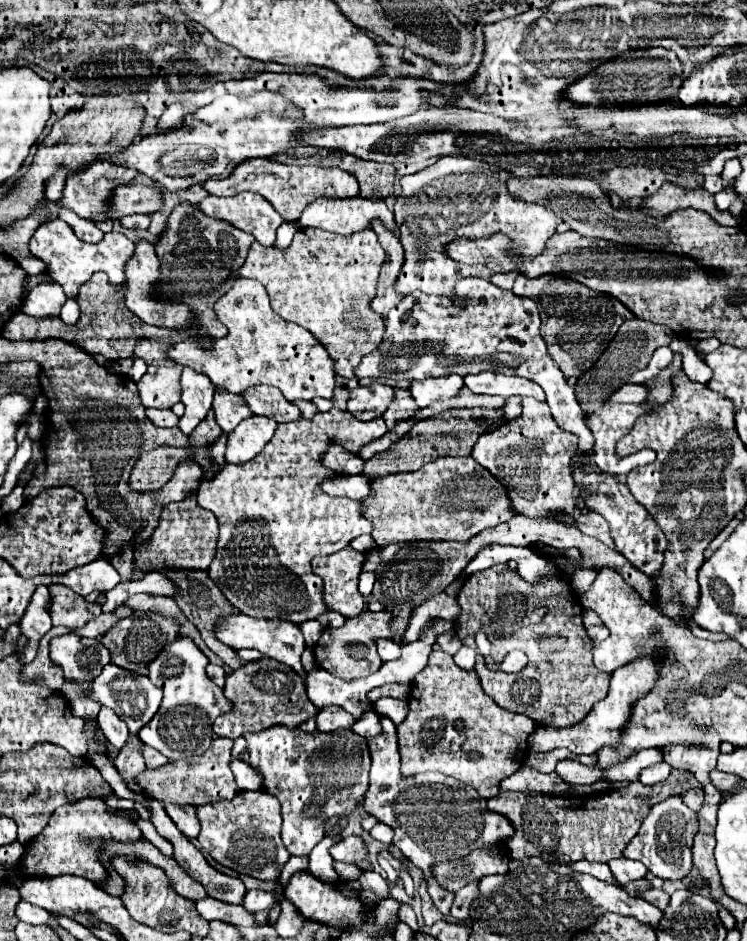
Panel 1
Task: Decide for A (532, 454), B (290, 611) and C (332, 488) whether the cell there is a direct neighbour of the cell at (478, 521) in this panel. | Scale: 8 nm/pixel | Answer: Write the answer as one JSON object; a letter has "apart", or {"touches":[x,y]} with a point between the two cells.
{"A":{"touches":[497,479]},"B":{"touches":[366,517]},"C":{"touches":[371,491]}}

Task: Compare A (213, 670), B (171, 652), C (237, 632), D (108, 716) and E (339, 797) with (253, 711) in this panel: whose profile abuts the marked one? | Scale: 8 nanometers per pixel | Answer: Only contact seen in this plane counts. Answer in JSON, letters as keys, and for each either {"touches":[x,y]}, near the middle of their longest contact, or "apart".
{"A":{"touches":[224,680]},"B":{"touches":[222,714]},"C":{"touches":[286,665]},"D":"apart","E":{"touches":[270,727]}}

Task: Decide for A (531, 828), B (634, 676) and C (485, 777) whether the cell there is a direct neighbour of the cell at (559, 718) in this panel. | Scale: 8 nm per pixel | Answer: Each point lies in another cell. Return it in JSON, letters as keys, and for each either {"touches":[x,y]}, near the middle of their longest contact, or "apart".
{"A":"apart","B":{"touches":[587,712]},"C":{"touches":[500,705]}}

